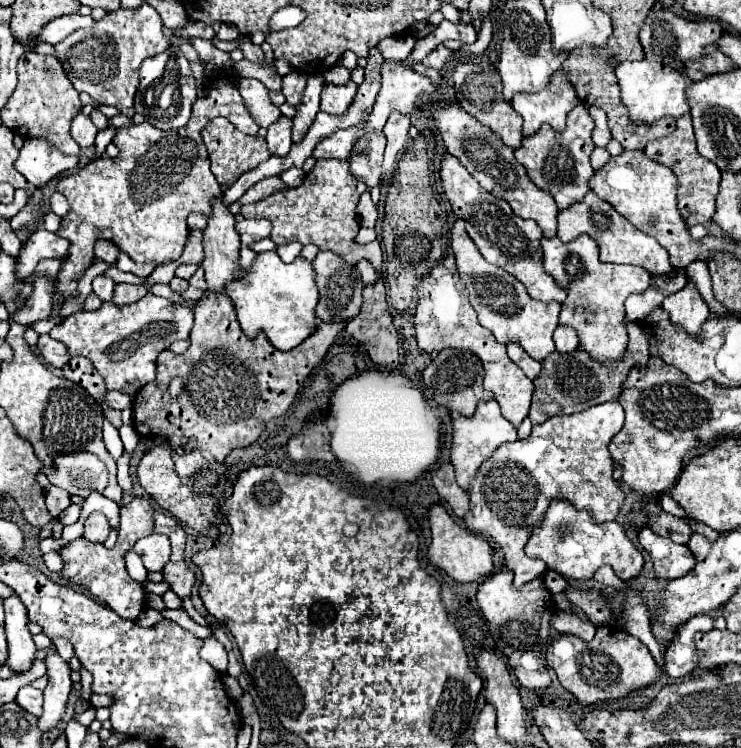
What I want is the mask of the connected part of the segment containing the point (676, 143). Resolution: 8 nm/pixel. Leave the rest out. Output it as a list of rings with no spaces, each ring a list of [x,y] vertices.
[[[682,116],[676,124],[676,130],[664,138],[652,140],[646,146],[646,156],[668,166],[676,178],[678,178],[678,210],[688,226],[692,224],[706,224],[710,222],[714,214],[714,198],[718,194],[718,184],[720,184],[720,170],[702,158],[696,150],[696,140],[694,140],[694,130],[692,130],[692,120],[690,116]]]

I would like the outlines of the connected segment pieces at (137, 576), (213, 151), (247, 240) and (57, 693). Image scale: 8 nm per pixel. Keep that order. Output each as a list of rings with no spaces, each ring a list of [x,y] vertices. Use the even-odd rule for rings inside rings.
[[[128,550],[128,554],[126,554],[126,568],[128,568],[128,574],[130,574],[130,578],[134,578],[134,580],[138,580],[138,582],[144,582],[146,580],[146,574],[148,574],[148,570],[144,568],[144,564],[142,564],[142,560],[140,560],[140,556],[134,552],[134,550]]]
[[[214,118],[204,130],[202,130],[202,140],[208,148],[208,156],[212,162],[212,174],[216,176],[218,184],[222,188],[230,186],[236,182],[244,172],[250,172],[258,168],[260,162],[266,162],[272,154],[266,148],[266,140],[260,136],[248,136],[242,134],[238,128],[234,128],[226,118]]]
[[[240,220],[236,224],[236,232],[244,246],[252,246],[254,242],[270,236],[270,222],[268,220]]]
[[[48,654],[44,662],[50,680],[48,686],[44,688],[44,706],[42,706],[42,716],[38,718],[38,728],[40,732],[50,732],[64,718],[68,696],[72,690],[72,680],[70,680],[72,670],[58,654]]]

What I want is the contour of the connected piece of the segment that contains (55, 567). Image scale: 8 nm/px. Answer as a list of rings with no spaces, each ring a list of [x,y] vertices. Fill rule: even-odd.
[[[50,552],[50,554],[44,554],[44,564],[48,566],[50,572],[60,572],[62,570],[62,558],[58,552]]]

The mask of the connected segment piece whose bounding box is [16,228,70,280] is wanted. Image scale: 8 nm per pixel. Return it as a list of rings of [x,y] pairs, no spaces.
[[[38,228],[36,232],[32,232],[28,242],[20,250],[16,262],[18,278],[24,280],[26,276],[30,276],[36,270],[38,262],[44,258],[64,258],[68,250],[70,250],[70,242],[66,238],[58,238],[58,234]]]

